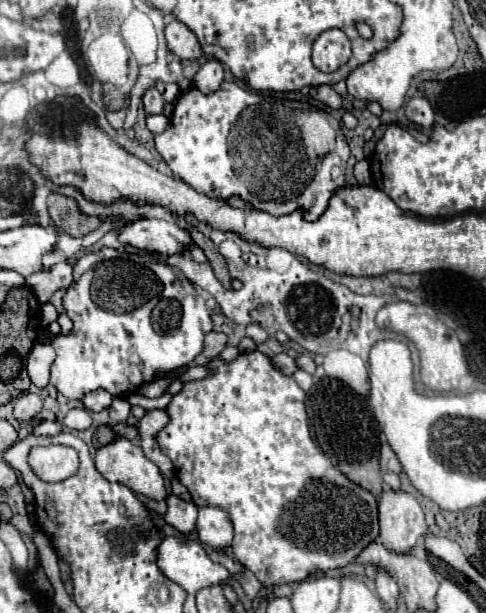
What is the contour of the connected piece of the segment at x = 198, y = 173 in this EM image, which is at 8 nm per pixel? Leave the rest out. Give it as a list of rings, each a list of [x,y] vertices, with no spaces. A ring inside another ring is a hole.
[[[223,82],[221,88],[209,96],[201,94],[197,88],[189,88],[177,98],[167,130],[155,136],[157,152],[173,174],[209,198],[227,200],[239,196],[255,206],[255,210],[263,210],[271,216],[285,216],[303,210],[303,218],[315,222],[327,210],[331,194],[345,184],[345,174],[333,172],[341,164],[339,156],[333,158],[331,154],[331,158],[323,160],[335,142],[335,130],[327,122],[325,112],[310,110],[315,108],[305,102],[292,101],[290,104],[287,106],[273,96],[245,90],[235,82]]]

